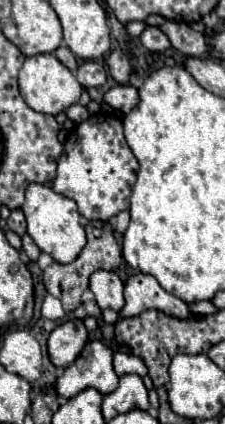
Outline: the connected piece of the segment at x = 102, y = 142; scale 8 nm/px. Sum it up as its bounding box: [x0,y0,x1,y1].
[52,113,138,221]

